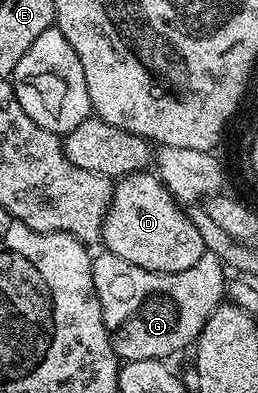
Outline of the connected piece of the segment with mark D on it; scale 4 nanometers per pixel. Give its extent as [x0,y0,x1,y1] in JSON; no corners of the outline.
[101,170,205,273]

